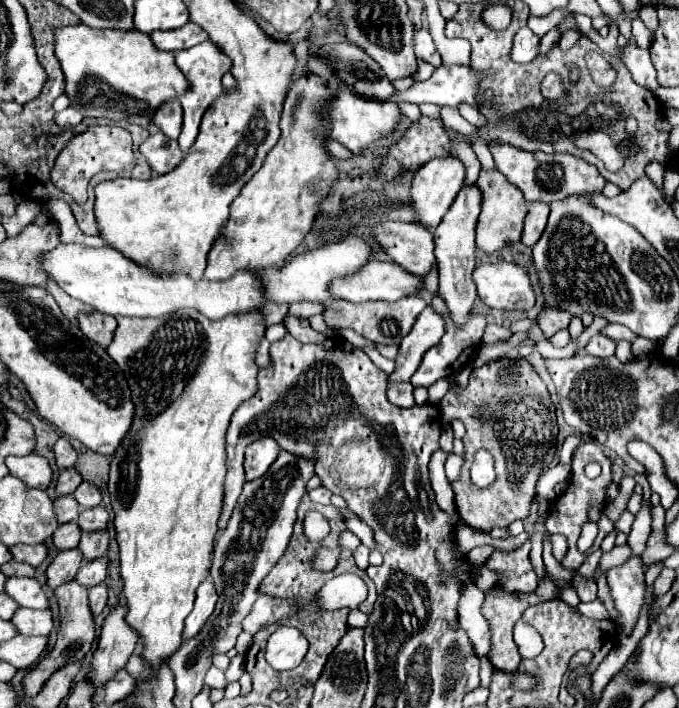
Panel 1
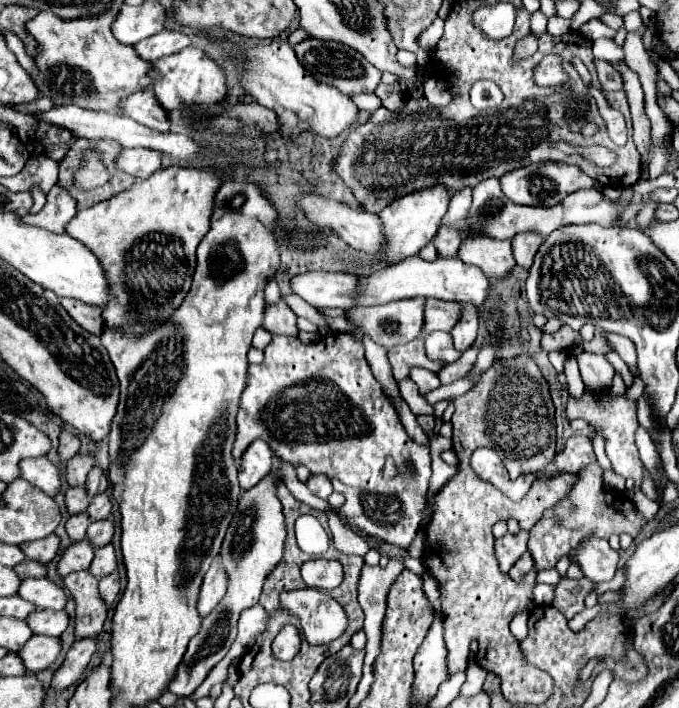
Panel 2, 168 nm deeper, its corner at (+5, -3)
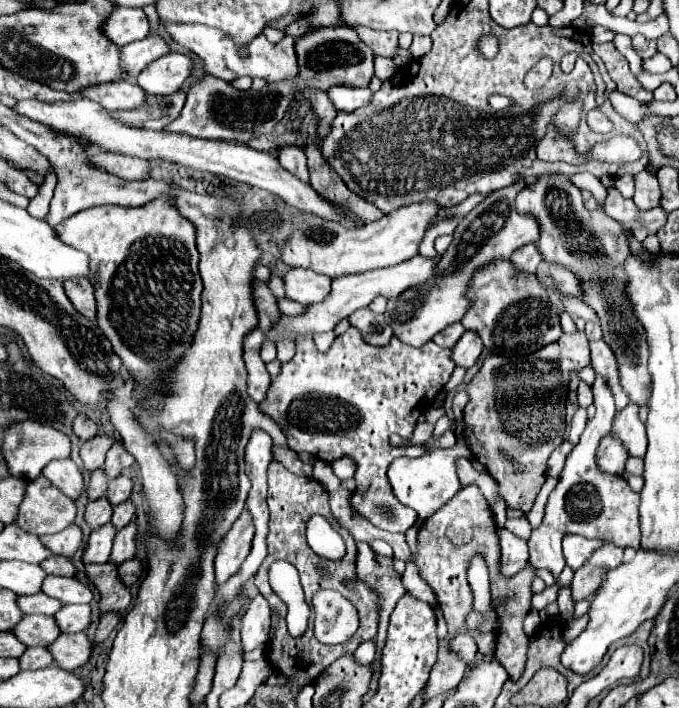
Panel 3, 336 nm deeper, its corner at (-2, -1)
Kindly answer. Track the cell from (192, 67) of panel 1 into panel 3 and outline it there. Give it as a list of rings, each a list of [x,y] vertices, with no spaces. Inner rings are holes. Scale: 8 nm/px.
[[[169,53],[137,75],[137,85],[149,95],[173,95],[191,77],[193,61],[183,53]]]

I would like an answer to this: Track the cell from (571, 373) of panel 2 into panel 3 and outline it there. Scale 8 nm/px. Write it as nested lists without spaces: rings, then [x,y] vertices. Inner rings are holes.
[[[579,407],[579,409],[575,411],[575,415],[573,415],[573,419],[571,419],[569,439],[571,439],[573,443],[579,441],[581,433],[583,433],[583,429],[585,429],[585,423],[587,423],[587,409],[585,409],[585,407]]]

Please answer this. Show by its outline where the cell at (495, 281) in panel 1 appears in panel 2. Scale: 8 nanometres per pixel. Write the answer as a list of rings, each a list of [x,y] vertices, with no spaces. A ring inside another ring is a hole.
[[[420,257],[404,259],[396,265],[384,267],[368,277],[362,277],[362,295],[358,295],[356,305],[384,305],[396,299],[410,299],[410,297],[438,297],[444,301],[462,301],[472,305],[482,305],[488,297],[488,279],[478,267],[466,265],[460,259],[436,259],[424,261]]]

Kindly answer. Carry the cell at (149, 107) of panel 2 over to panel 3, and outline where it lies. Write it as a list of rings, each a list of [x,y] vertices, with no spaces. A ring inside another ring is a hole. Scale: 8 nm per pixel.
[[[131,81],[97,85],[97,89],[87,89],[81,95],[91,101],[97,101],[109,111],[141,109],[141,105],[145,105],[145,99],[147,99],[147,93],[143,89],[137,89],[137,83],[131,83]]]

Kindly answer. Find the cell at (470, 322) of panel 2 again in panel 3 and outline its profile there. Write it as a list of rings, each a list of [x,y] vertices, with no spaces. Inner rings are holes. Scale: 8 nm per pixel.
[[[465,331],[463,337],[457,341],[457,345],[453,347],[451,357],[453,357],[455,365],[461,365],[461,367],[469,369],[479,359],[481,351],[483,351],[483,341],[481,341],[479,333]]]

